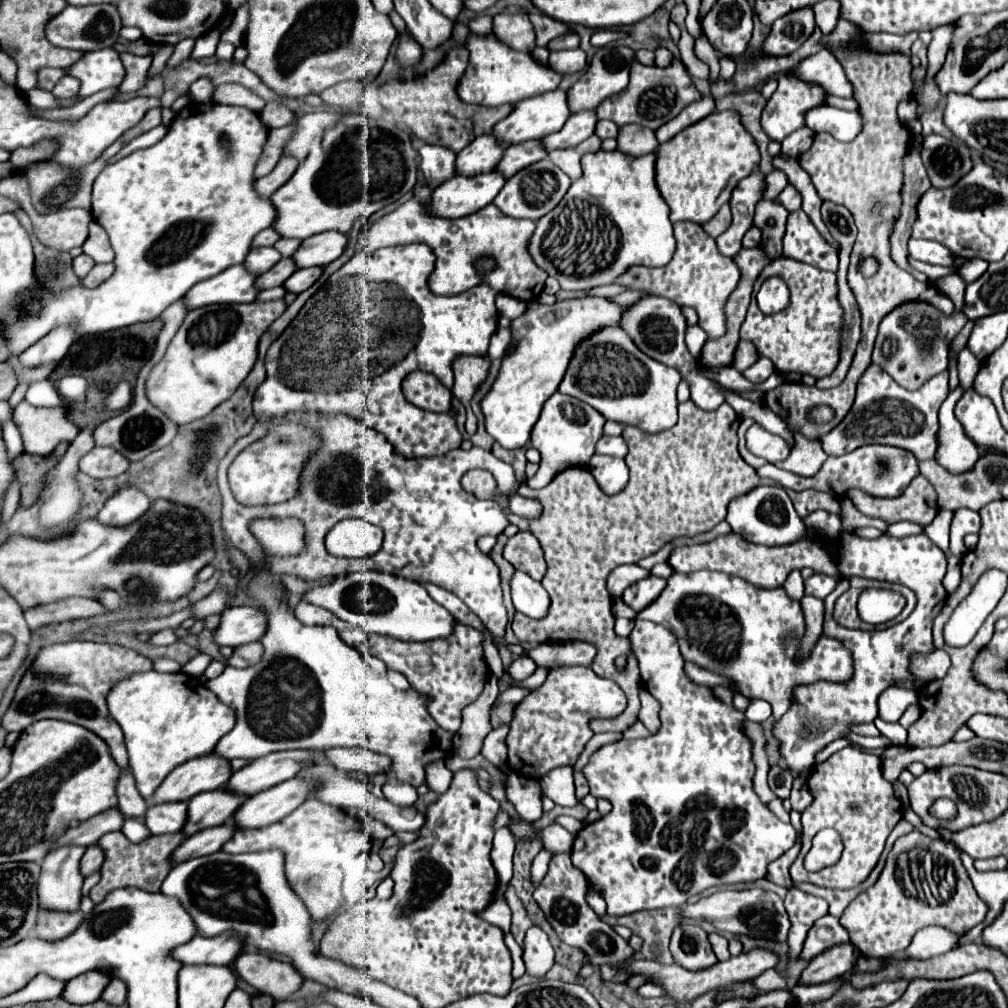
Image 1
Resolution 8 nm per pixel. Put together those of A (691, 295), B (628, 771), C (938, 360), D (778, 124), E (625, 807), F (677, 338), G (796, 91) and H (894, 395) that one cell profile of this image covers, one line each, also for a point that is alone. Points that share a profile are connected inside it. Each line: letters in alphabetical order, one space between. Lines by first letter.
A
B E
C
D G
F
H

